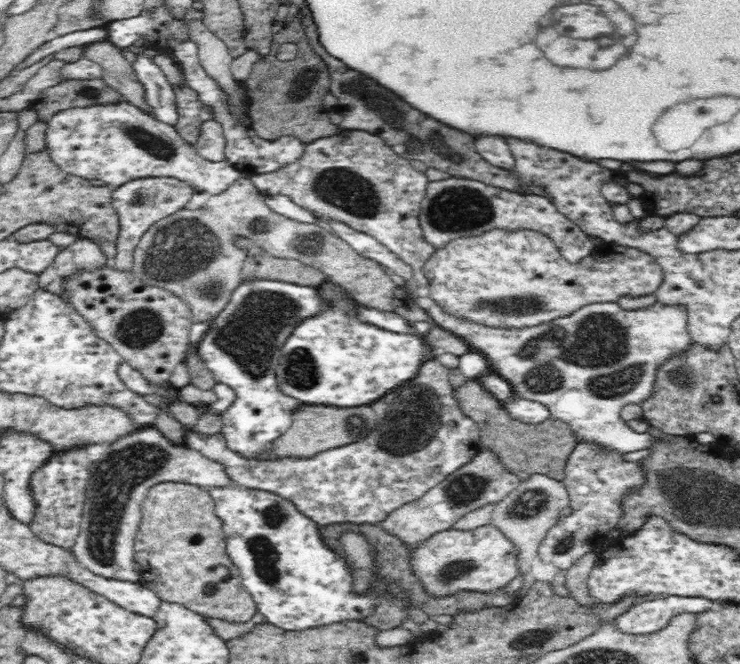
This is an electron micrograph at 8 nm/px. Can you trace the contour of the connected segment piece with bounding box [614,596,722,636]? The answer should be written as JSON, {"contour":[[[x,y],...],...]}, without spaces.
{"contour":[[[660,596],[652,600],[642,600],[630,606],[622,616],[614,620],[616,630],[634,636],[650,636],[670,626],[674,616],[682,614],[706,614],[716,612],[722,604],[718,600],[694,598],[694,596]]]}

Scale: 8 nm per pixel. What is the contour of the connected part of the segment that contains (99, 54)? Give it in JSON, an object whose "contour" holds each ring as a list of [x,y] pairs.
{"contour":[[[108,38],[106,40],[98,40],[92,44],[82,46],[84,48],[84,58],[100,64],[102,68],[102,80],[114,88],[116,92],[122,92],[122,96],[138,106],[144,112],[150,112],[150,104],[146,102],[146,92],[144,86],[138,82],[132,62],[122,54],[122,48],[114,46]]]}

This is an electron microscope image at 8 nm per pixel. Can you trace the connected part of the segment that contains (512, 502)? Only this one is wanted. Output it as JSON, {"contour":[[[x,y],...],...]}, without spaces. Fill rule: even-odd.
{"contour":[[[532,474],[524,480],[516,490],[512,490],[502,502],[496,504],[492,510],[492,526],[498,528],[514,546],[518,546],[520,554],[520,568],[518,576],[530,576],[530,568],[534,558],[538,556],[538,548],[548,536],[548,532],[562,520],[560,512],[570,506],[570,494],[562,480],[550,478],[546,474]]]}

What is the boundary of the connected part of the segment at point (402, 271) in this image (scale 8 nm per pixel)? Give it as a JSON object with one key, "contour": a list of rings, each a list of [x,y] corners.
{"contour":[[[330,222],[332,226],[332,232],[334,236],[342,238],[344,242],[348,242],[358,254],[370,258],[370,260],[376,260],[378,264],[382,264],[384,268],[392,270],[394,274],[402,276],[404,280],[412,280],[414,278],[414,268],[408,266],[404,260],[400,260],[394,252],[390,252],[384,244],[380,244],[380,240],[376,240],[374,236],[370,234],[364,234],[364,232],[358,232],[354,228],[350,228],[348,224],[340,224],[340,222]]]}

